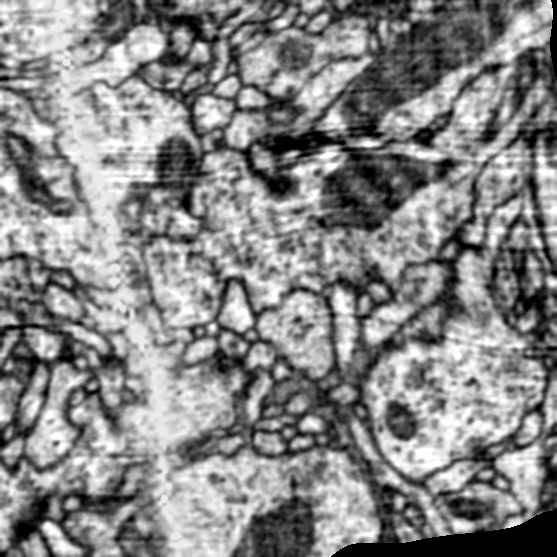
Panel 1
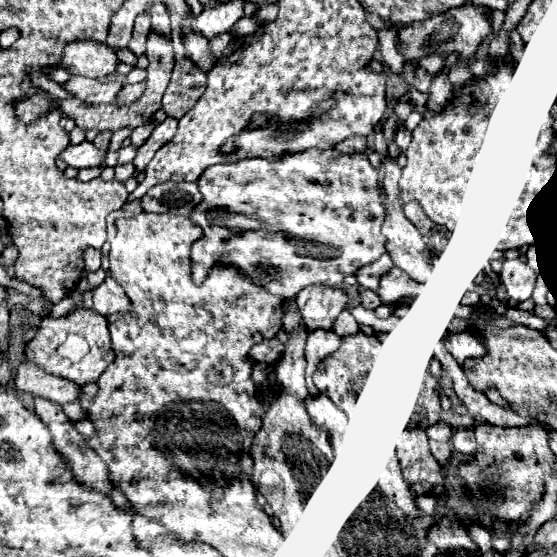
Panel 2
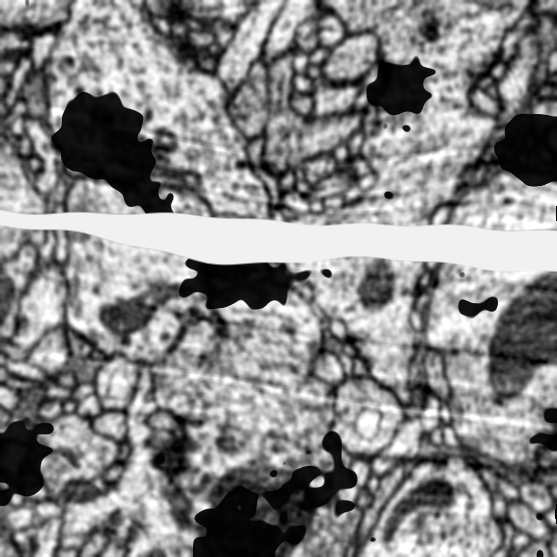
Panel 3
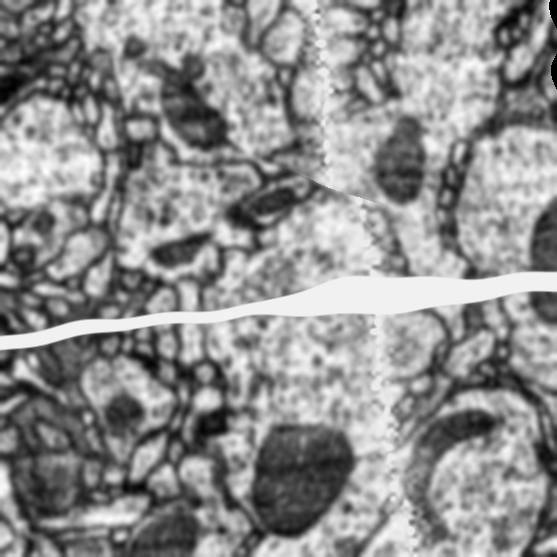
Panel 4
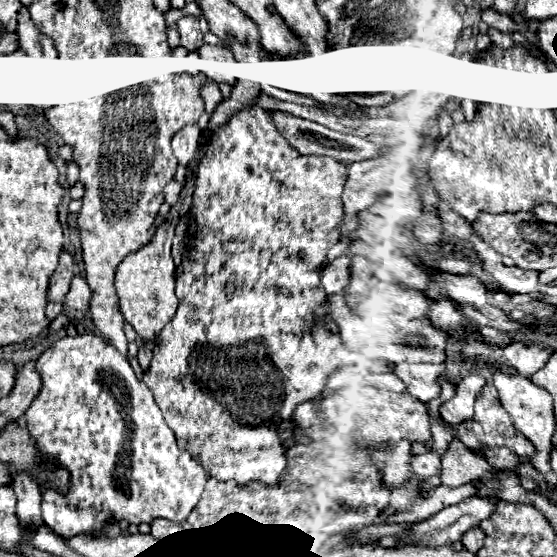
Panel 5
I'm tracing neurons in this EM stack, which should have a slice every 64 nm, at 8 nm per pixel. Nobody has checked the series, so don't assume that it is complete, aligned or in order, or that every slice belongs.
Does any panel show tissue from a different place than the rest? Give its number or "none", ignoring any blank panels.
none

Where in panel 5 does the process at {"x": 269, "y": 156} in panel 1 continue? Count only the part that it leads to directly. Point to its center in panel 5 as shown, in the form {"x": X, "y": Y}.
{"x": 334, "y": 276}

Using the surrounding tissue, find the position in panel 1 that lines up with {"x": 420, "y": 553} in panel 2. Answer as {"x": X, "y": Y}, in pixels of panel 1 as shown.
{"x": 430, "y": 13}

